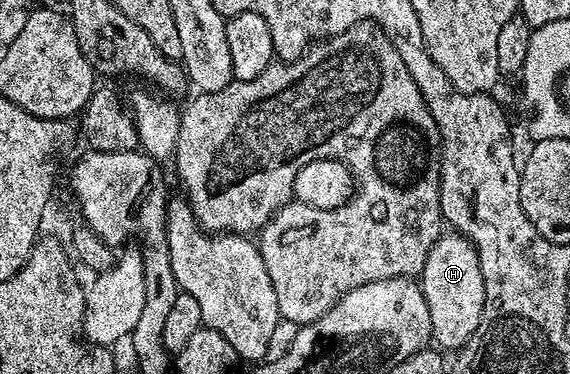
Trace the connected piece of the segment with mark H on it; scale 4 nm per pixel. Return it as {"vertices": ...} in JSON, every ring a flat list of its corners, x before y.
{"vertices":[[456,232,442,233,427,256,427,264,419,275,419,285,431,312,432,341,438,342,436,345,442,351,460,351,475,328,479,328,485,303,483,272,472,242]]}

